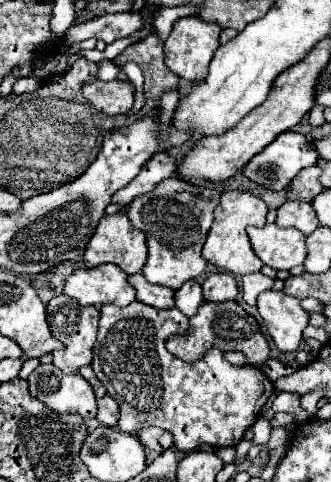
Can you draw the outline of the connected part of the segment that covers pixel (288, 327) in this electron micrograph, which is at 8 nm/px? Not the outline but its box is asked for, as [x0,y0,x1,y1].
[256,289,308,353]

